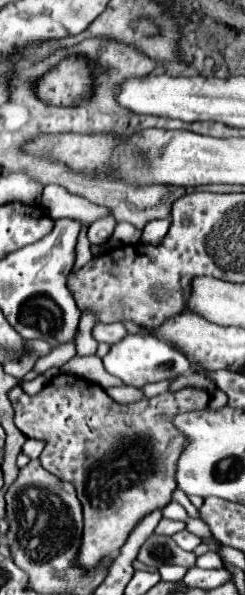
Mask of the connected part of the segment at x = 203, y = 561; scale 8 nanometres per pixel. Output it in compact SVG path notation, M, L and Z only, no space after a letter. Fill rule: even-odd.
M206 552L204 556L198 556L196 566L200 566L200 568L222 568L224 564L216 552Z

